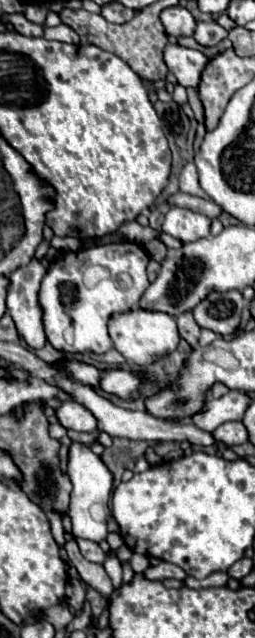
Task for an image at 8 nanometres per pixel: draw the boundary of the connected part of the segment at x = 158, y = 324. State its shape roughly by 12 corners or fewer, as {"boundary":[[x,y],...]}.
{"boundary":[[126,311],[108,321],[114,349],[148,367],[178,347],[176,319]]}

